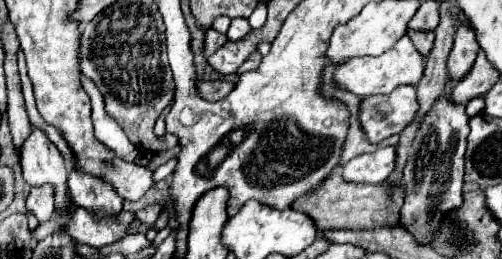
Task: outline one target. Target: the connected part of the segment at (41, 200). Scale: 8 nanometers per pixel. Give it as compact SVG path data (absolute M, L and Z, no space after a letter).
M43 186L43 188L31 188L27 200L25 200L25 206L27 206L27 214L35 214L37 220L43 224L47 220L51 220L53 216L53 192L51 188Z

